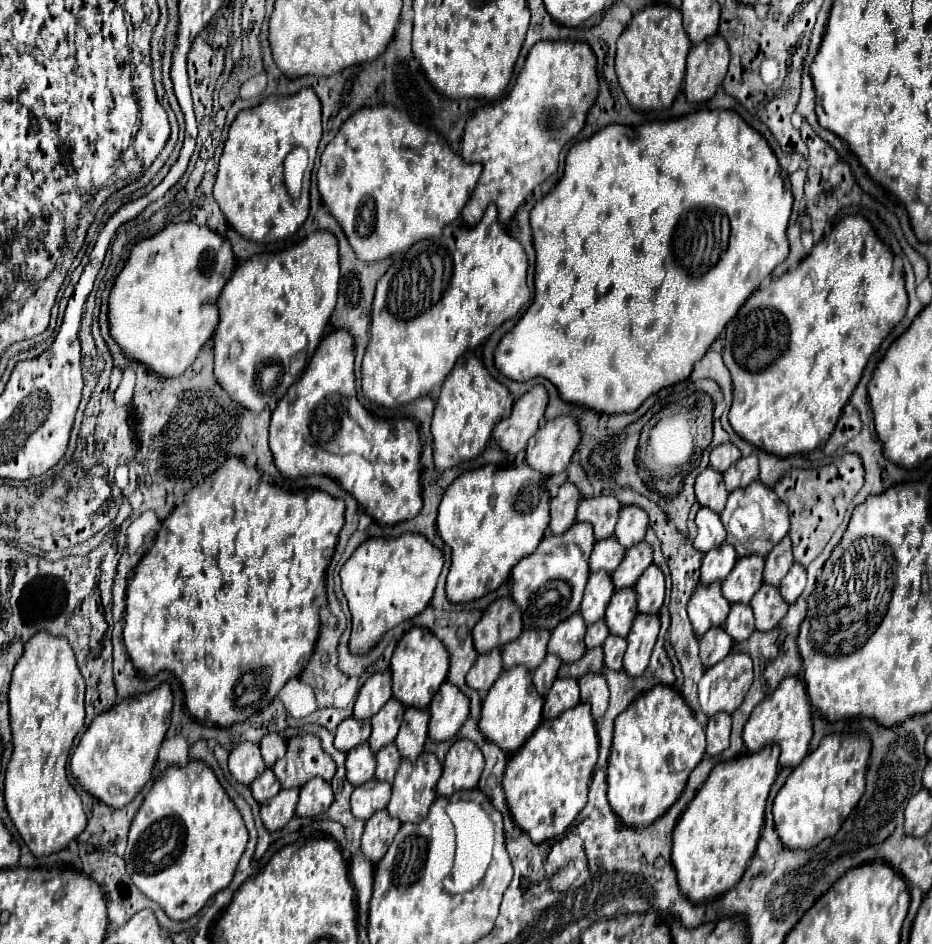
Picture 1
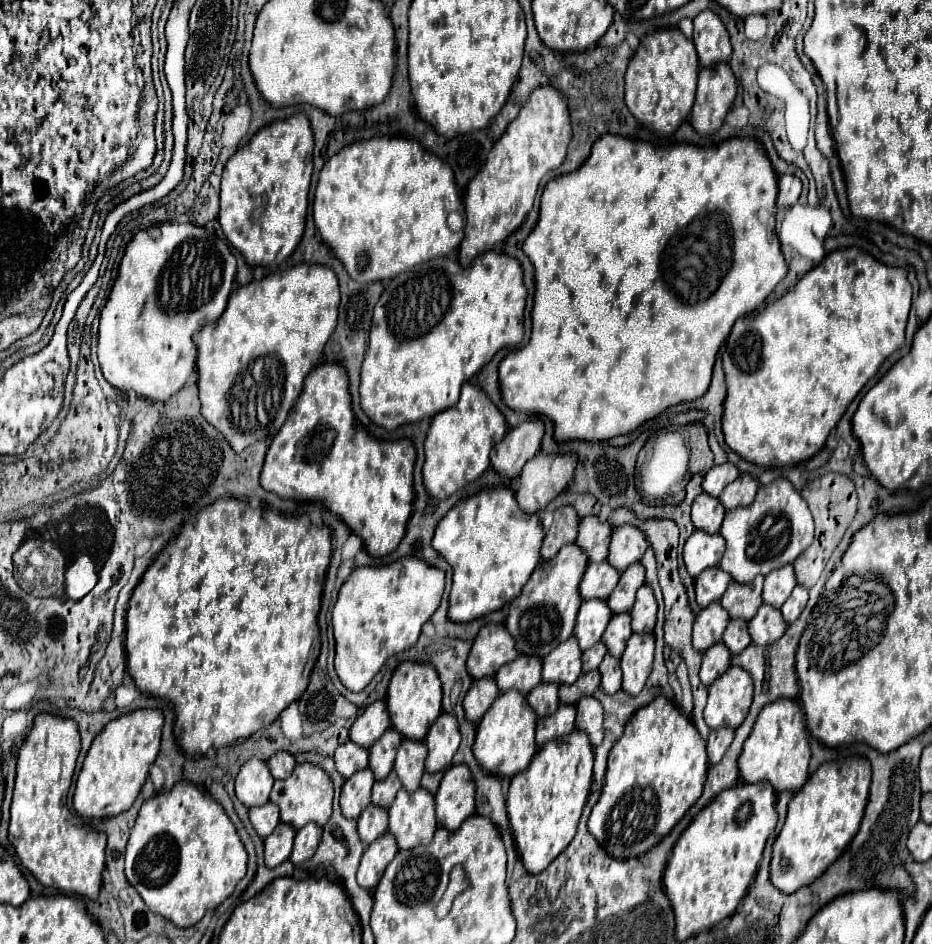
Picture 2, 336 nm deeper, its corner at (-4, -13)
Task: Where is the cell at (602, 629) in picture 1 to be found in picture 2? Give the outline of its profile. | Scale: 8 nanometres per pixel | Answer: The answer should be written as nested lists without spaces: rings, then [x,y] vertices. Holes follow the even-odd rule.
[[[599,642],[599,644],[595,644],[593,648],[585,650],[585,652],[583,652],[583,672],[595,670],[595,668],[601,664],[601,660],[603,660],[605,654],[607,654],[607,648],[603,646],[603,642]]]

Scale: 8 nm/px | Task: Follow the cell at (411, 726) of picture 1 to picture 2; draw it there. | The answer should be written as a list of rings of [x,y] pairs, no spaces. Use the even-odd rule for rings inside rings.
[[[409,738],[401,742],[395,758],[395,772],[407,792],[415,792],[419,788],[421,776],[425,772],[425,758],[427,748],[423,742],[415,742]]]

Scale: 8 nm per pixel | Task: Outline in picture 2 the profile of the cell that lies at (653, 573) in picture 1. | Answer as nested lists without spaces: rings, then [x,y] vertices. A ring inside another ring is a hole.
[[[645,584],[641,590],[637,590],[637,600],[631,608],[631,628],[637,634],[651,634],[655,626],[655,614],[657,614],[657,600],[653,596],[653,590]]]

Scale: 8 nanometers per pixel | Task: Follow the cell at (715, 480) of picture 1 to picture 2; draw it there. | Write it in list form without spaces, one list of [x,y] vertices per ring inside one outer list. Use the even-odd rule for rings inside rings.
[[[701,492],[691,506],[691,520],[695,528],[705,532],[717,532],[725,518],[725,510],[719,498],[711,498],[707,492]]]

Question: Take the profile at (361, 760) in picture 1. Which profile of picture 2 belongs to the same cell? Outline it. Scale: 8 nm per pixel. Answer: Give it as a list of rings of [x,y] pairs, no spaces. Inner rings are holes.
[[[369,768],[355,772],[349,780],[345,780],[341,790],[341,810],[347,820],[357,820],[359,814],[371,804],[371,786],[373,774]]]

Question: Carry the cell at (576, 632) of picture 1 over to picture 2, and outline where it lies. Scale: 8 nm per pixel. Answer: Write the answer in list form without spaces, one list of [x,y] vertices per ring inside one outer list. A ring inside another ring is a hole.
[[[571,636],[543,658],[543,682],[573,684],[581,674],[581,648]]]

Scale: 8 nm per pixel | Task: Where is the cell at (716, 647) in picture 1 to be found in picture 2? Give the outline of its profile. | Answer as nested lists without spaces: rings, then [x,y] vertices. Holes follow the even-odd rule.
[[[723,642],[711,646],[707,652],[703,652],[703,664],[699,670],[699,678],[705,686],[709,686],[713,680],[717,680],[719,676],[725,674],[725,670],[729,668],[729,660],[731,660],[731,652],[727,650],[727,646],[723,646]]]

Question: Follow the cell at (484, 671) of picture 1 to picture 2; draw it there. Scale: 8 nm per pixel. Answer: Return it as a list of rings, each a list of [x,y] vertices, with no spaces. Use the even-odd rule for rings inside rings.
[[[481,678],[481,680],[473,680],[471,690],[467,692],[467,696],[463,698],[463,710],[465,710],[465,718],[469,722],[481,722],[483,714],[487,712],[487,708],[493,704],[493,700],[497,698],[499,690],[493,678]]]

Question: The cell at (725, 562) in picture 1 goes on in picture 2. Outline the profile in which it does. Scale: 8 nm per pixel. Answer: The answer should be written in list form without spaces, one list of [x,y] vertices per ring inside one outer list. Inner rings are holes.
[[[717,566],[715,568],[707,568],[705,572],[701,572],[697,578],[695,578],[695,594],[697,594],[697,604],[701,608],[709,606],[711,602],[717,602],[721,600],[723,592],[727,590],[731,582],[731,576],[723,570],[719,570]]]

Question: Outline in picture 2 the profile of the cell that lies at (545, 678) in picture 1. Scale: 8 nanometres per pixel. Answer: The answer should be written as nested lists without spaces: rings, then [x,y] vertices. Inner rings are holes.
[[[541,682],[537,688],[533,688],[529,692],[527,702],[533,708],[533,712],[537,714],[537,718],[547,718],[547,716],[551,716],[559,708],[557,688],[559,688],[557,684],[545,684],[545,682]]]

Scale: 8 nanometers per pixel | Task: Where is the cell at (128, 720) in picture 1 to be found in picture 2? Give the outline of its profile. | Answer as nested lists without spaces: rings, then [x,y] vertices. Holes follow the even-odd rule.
[[[135,710],[111,720],[103,732],[93,740],[83,768],[77,778],[73,808],[83,818],[107,818],[117,816],[131,808],[143,782],[147,780],[149,768],[159,754],[163,728],[161,710]]]

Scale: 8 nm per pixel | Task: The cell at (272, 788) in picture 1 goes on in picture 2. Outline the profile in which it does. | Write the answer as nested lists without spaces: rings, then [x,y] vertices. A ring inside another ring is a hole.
[[[273,802],[249,808],[249,820],[261,838],[267,838],[279,824],[279,808]]]

